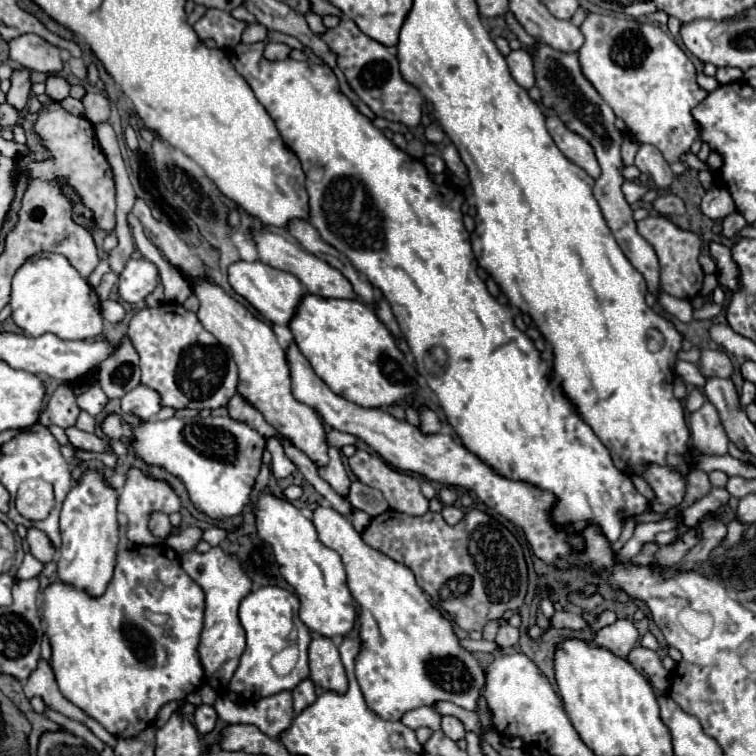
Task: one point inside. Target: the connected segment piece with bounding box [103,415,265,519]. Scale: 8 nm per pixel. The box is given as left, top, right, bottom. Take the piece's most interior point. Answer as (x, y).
(217, 458)

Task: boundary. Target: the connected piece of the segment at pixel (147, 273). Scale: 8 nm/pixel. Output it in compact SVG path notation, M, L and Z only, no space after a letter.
M131 259L119 275L119 297L127 303L141 303L159 281L159 271L151 261Z

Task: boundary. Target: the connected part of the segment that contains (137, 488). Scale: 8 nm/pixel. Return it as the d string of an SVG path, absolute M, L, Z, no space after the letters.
M131 467L127 471L127 481L125 481L125 487L121 489L119 493L119 511L127 515L129 523L127 523L127 537L129 541L137 543L137 545L153 545L153 543L163 543L159 539L155 539L149 531L147 531L147 519L153 511L163 511L163 513L175 513L181 509L181 503L179 503L179 497L177 493L171 489L171 485L167 481L161 481L161 479L153 479L153 477L147 477L143 471Z

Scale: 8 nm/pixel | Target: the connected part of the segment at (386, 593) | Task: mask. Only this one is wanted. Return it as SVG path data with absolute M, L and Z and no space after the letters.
M317 507L313 511L313 525L319 533L319 541L341 555L347 571L347 585L353 599L361 607L359 637L363 641L363 649L355 661L355 675L367 707L377 717L387 721L399 721L403 713L421 705L433 705L437 701L451 701L467 711L479 711L479 697L485 685L483 667L467 649L459 645L459 637L453 631L451 621L447 621L441 611L429 603L425 591L417 585L411 569L369 547L353 529L351 521L331 507Z

